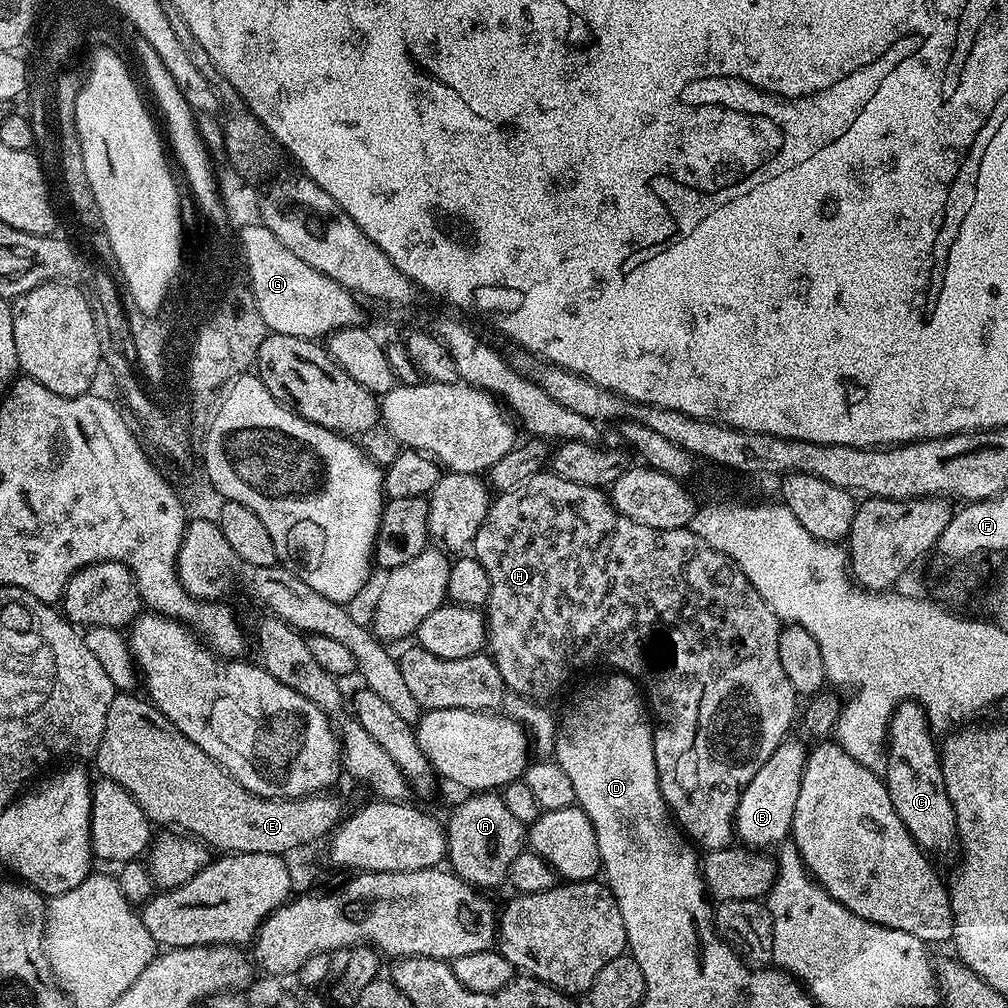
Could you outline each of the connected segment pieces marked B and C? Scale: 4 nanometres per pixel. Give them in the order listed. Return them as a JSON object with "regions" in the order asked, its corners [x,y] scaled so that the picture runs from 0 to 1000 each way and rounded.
{"regions":[[[[780,733],[774,737],[772,744],[768,744],[768,748],[764,748],[764,752],[760,752],[756,764],[744,772],[744,780],[736,784],[728,814],[728,829],[735,838],[747,843],[762,843],[765,837],[766,840],[772,839],[783,832],[803,745],[803,739],[797,733]]],[[[896,694],[889,701],[884,712],[881,713],[881,733],[879,735],[881,769],[879,777],[883,796],[887,800],[891,812],[895,812],[899,823],[907,831],[907,835],[921,847],[940,845],[944,840],[947,842],[950,837],[946,800],[938,788],[938,776],[935,772],[935,764],[933,763],[931,738],[930,735],[927,736],[925,733],[927,733],[927,727],[921,721],[921,710],[918,708],[917,702],[908,694]]]]}

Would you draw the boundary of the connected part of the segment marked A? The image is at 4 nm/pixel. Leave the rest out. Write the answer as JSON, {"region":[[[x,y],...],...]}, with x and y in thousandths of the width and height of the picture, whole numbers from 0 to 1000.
{"region":[[[491,785],[469,786],[442,813],[443,856],[447,864],[476,883],[488,883],[505,872],[507,857],[522,841],[522,818],[514,815],[502,801],[499,789]]]}

